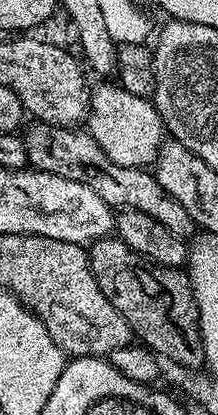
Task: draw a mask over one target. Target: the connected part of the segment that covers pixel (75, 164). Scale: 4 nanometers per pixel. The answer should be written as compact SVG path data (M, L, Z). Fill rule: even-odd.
M39 122L31 125L29 132L23 133L24 145L28 151L29 165L37 172L58 174L62 178L70 178L74 182L82 182L94 190L113 209L140 210L142 214L150 214L154 222L162 222L170 234L178 239L187 241L197 235L196 223L186 214L182 202L170 198L166 190L156 181L155 175L148 168L131 168L118 166L103 152L102 148L83 127L60 128L56 124L42 124Z

